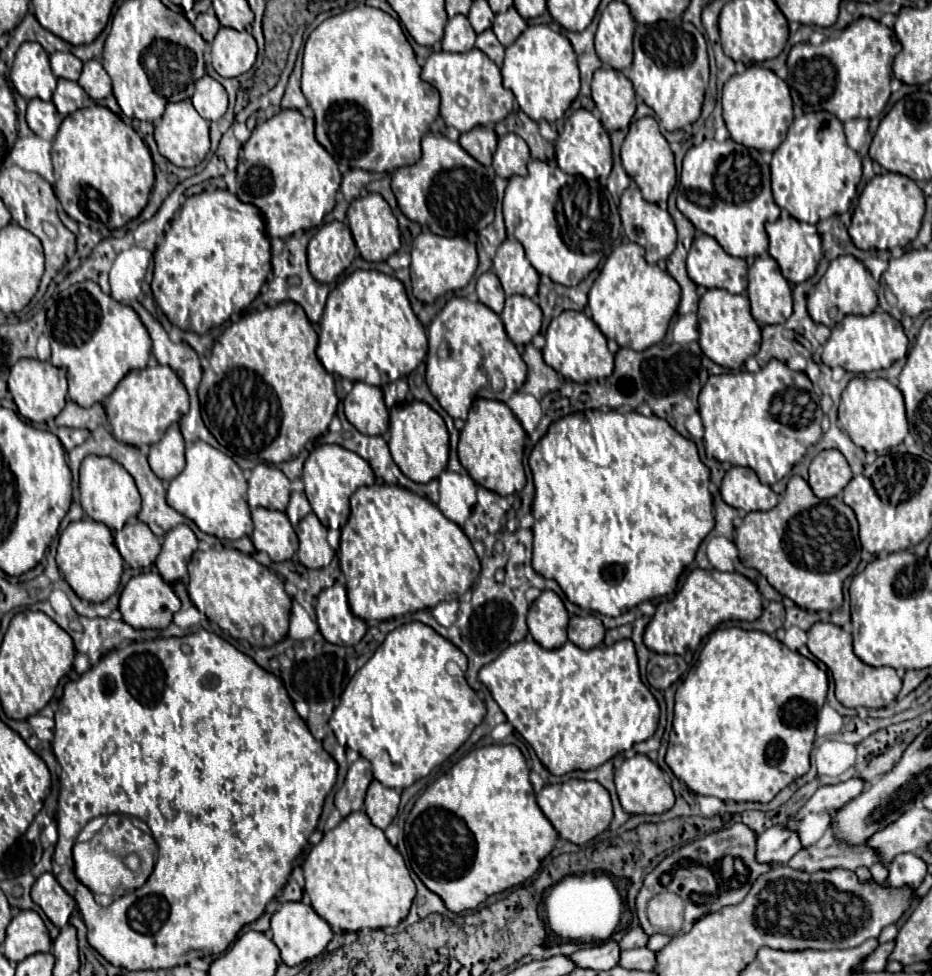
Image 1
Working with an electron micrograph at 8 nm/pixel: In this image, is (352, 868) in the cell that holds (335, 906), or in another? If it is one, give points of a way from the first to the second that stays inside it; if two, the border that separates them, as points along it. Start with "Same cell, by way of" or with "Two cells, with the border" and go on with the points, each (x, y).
Same cell, by way of (335, 891)

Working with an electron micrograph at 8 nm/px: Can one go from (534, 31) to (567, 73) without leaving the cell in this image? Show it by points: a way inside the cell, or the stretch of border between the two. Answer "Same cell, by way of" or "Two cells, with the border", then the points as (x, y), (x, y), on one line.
Same cell, by way of (560, 64)

